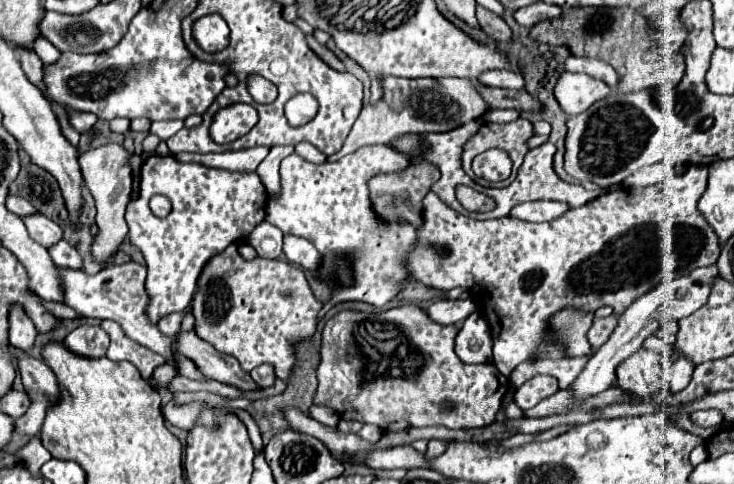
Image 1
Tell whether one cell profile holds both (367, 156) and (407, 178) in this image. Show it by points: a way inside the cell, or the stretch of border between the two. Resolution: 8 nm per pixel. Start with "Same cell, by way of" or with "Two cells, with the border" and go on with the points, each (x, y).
Two cells, with the border (390, 144), (398, 153), (411, 157), (410, 165), (403, 168), (402, 171), (378, 173), (378, 175), (374, 175), (368, 181), (369, 198), (372, 204)

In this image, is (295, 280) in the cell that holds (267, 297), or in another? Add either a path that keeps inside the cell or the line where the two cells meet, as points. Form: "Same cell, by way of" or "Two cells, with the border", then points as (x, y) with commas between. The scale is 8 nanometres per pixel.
Same cell, by way of (280, 287)

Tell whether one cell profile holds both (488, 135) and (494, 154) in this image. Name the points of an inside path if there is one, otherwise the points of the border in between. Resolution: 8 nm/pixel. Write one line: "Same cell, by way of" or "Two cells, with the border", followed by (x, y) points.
Two cells, with the border (502, 181), (510, 177), (513, 167), (513, 161), (504, 150), (499, 150), (498, 148), (488, 149), (488, 151), (480, 153), (472, 163)

